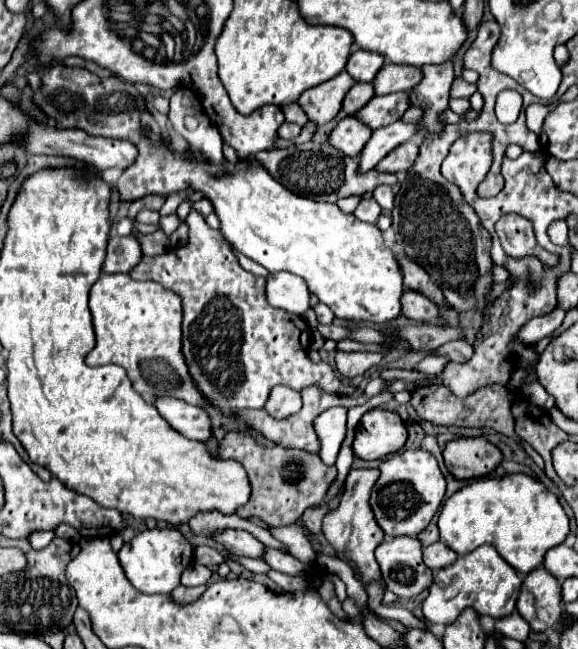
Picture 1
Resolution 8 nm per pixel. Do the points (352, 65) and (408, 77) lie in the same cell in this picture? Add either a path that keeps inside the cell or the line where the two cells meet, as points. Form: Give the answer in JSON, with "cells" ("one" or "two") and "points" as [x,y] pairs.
{"cells":"two","points":[[373,83],[375,76],[378,76],[378,73],[381,71],[381,68],[386,64],[387,60]]}

